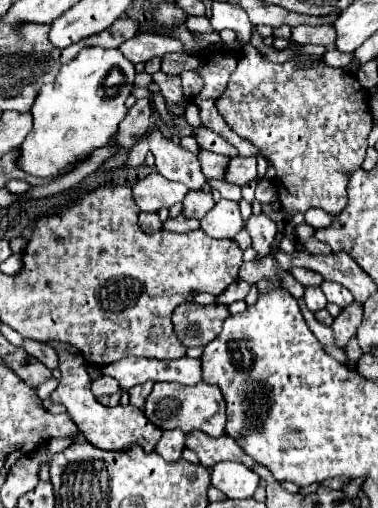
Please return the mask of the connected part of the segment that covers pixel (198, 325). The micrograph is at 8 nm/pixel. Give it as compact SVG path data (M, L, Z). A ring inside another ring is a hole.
M190 301L178 305L172 315L174 333L186 347L206 347L214 341L228 317L226 305L194 305Z

